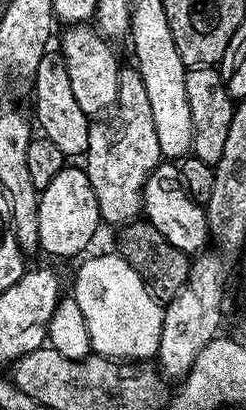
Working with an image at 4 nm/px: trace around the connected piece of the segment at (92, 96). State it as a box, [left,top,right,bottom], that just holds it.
[60,24,122,118]

